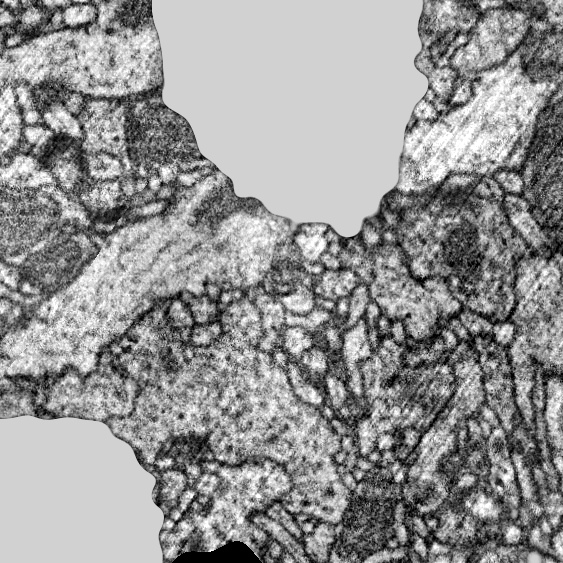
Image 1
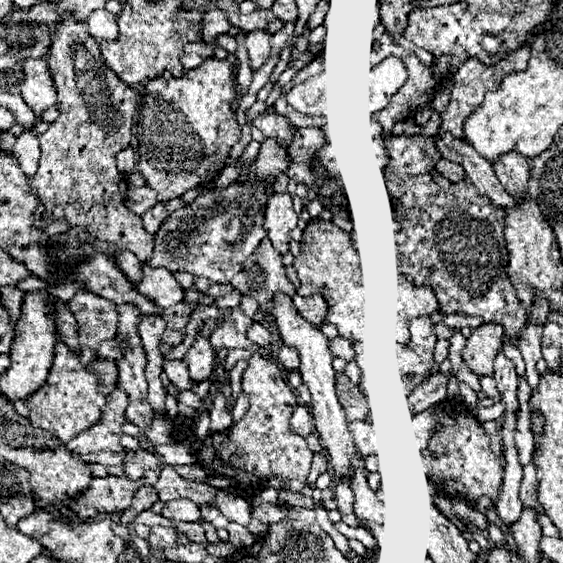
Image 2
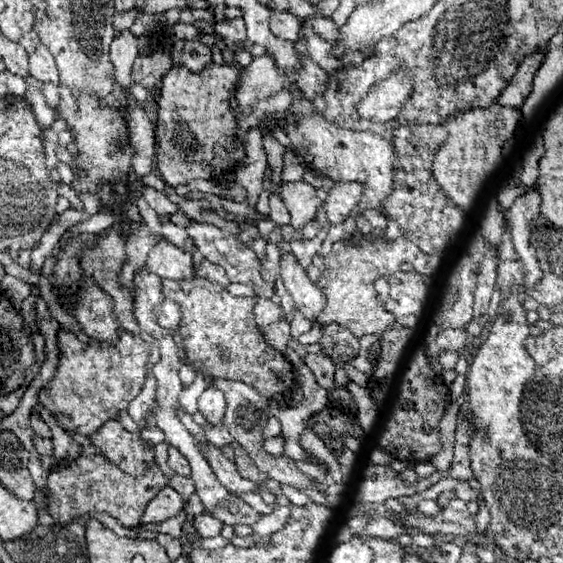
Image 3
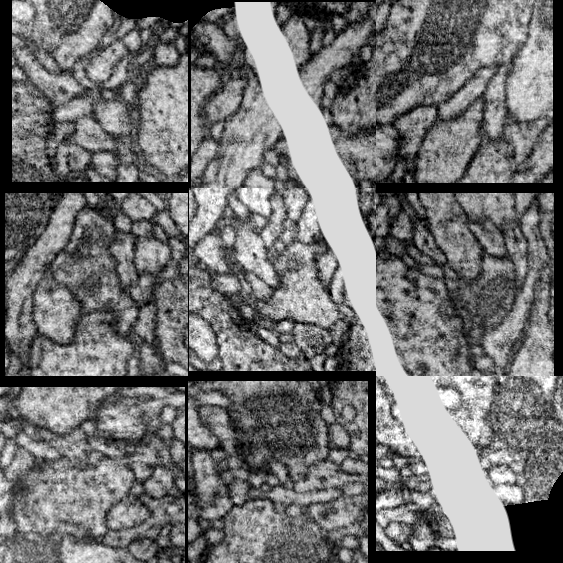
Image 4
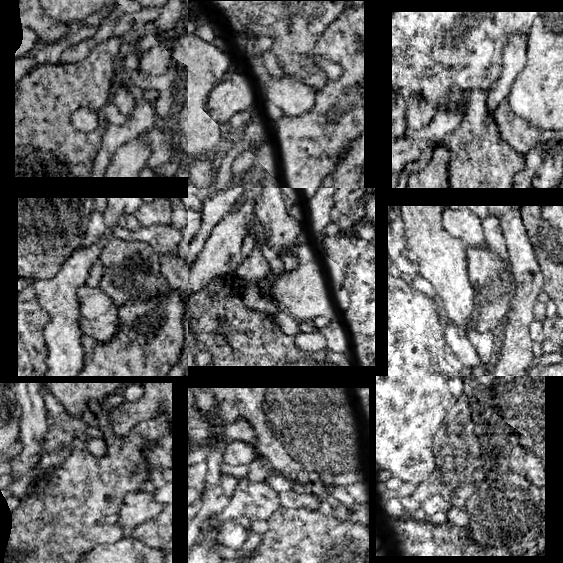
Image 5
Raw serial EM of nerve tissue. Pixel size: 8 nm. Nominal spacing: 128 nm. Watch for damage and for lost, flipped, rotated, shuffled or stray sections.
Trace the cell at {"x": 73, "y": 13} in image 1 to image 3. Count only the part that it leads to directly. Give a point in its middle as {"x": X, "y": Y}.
{"x": 124, "y": 50}

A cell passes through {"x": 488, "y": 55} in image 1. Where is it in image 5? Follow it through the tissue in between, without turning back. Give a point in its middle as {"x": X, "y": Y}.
{"x": 443, "y": 259}

